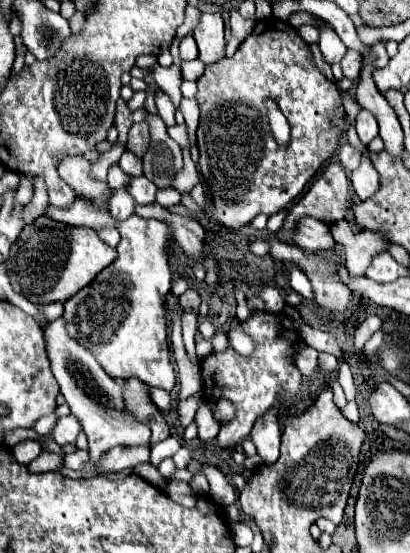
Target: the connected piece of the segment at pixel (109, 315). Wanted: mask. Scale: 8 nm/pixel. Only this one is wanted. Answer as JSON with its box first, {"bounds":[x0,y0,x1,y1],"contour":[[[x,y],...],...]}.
{"bounds":[47,200,175,392],"contour":[[[75,200],[69,210],[53,210],[53,206],[49,206],[47,216],[69,226],[81,224],[95,228],[107,225],[115,226],[121,232],[115,262],[111,262],[89,286],[81,288],[63,304],[67,332],[71,332],[79,344],[91,350],[111,378],[123,380],[137,376],[149,386],[171,392],[175,386],[175,370],[169,356],[165,318],[165,296],[169,294],[173,280],[169,268],[169,256],[173,254],[175,240],[171,226],[167,222],[145,220],[139,216],[131,216],[121,224],[111,222],[107,210],[93,210],[81,200]]]}

